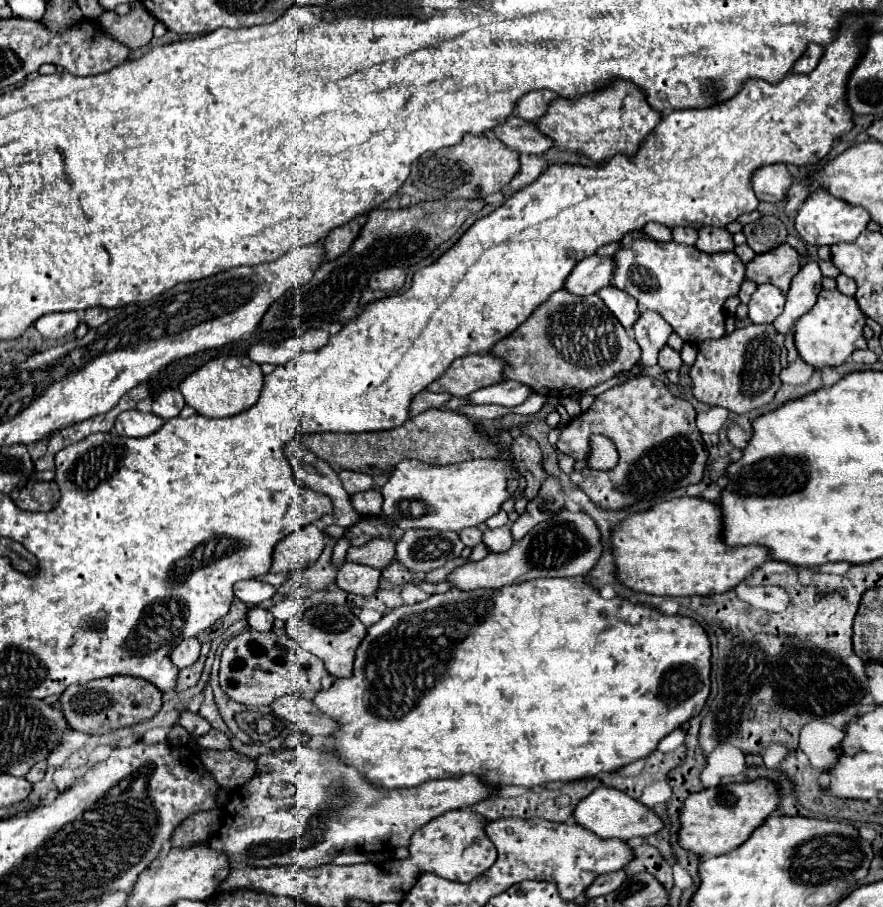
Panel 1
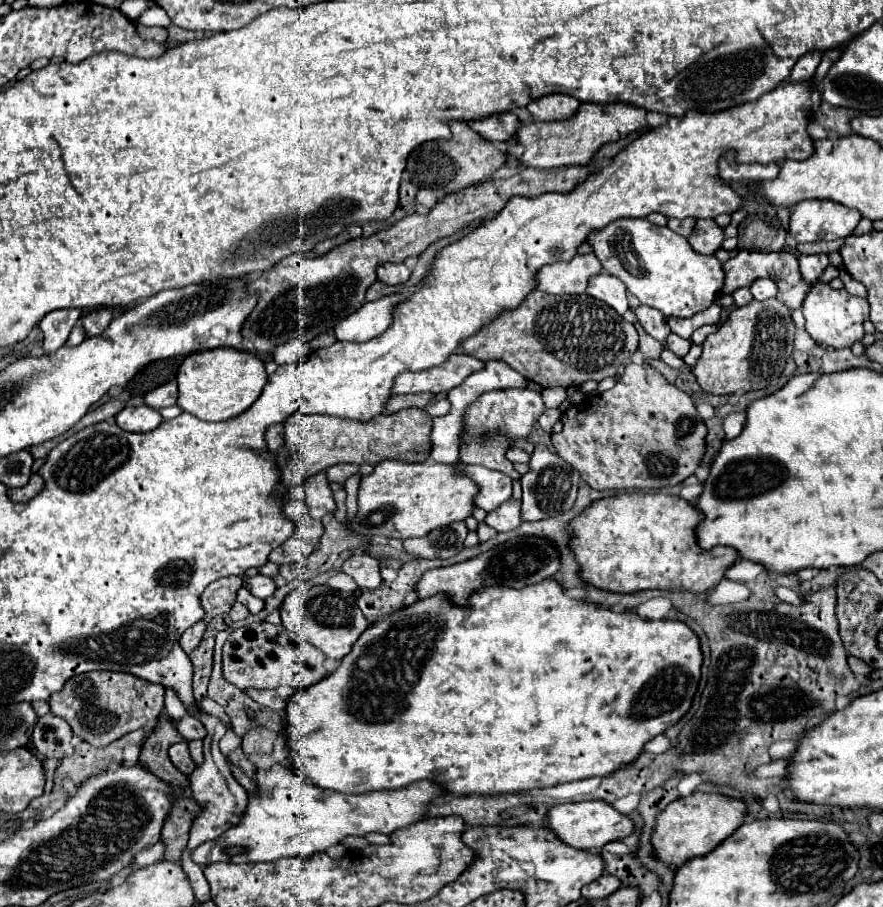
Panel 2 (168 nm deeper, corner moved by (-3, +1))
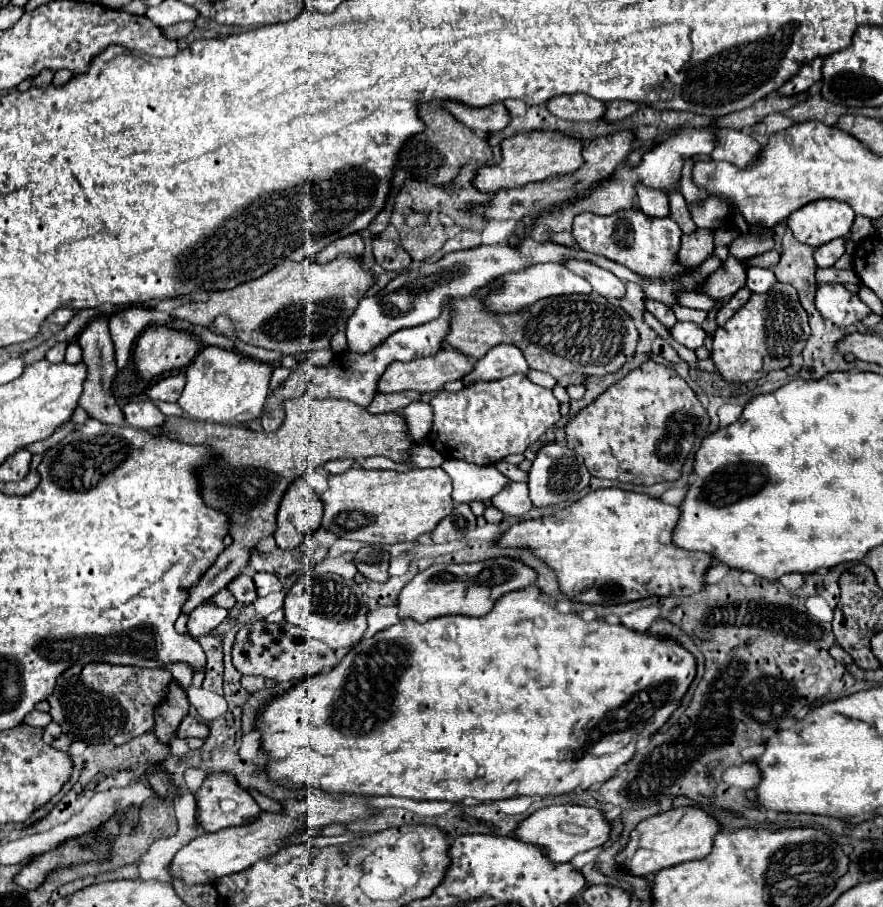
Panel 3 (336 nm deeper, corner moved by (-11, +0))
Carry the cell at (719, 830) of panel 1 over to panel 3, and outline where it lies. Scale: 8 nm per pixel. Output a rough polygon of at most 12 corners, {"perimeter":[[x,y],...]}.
{"perimeter":[[697,806],[639,822],[615,862],[633,876],[711,852],[717,820]]}

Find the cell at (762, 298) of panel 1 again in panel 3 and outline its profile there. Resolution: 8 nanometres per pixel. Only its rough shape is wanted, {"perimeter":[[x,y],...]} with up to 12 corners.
{"perimeter":[[747,268],[745,286],[767,292],[775,284],[769,268]]}

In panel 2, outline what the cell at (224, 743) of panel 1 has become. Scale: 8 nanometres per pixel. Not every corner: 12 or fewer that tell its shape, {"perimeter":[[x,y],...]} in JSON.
{"perimeter":[[191,715],[179,721],[179,731],[187,741],[205,739],[207,731]]}

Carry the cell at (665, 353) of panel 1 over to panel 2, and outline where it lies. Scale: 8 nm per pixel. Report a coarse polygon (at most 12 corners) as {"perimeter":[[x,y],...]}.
{"perimeter":[[675,333],[667,337],[665,345],[677,357],[685,357],[691,341],[677,337]]}

